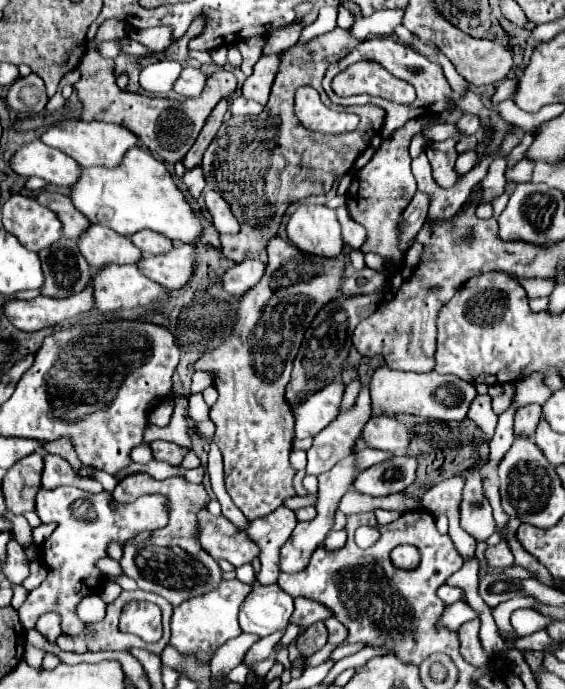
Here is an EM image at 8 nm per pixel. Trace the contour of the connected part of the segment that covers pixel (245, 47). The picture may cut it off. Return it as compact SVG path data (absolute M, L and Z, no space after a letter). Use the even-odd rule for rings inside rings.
M250 37L250 39L242 39L236 43L242 53L242 71L244 73L252 73L254 63L262 57L264 41L266 41L264 37Z

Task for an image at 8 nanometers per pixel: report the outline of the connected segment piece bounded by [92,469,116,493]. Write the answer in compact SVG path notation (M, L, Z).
M95 469L92 479L96 479L96 481L102 485L102 491L108 491L108 493L110 493L110 491L114 489L114 485L116 485L116 479L114 479L112 475L108 475L108 473L104 473L104 471L99 469Z

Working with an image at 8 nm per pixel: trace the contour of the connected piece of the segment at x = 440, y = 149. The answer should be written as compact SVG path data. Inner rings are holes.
M446 139L442 143L428 143L426 155L432 165L432 177L436 183L442 183L442 187L450 187L456 183L458 175L454 173L454 161L458 157L456 153L456 139Z

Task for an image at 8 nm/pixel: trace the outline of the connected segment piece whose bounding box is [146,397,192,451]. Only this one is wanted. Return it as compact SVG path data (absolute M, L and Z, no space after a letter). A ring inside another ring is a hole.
M188 397L178 399L178 407L172 413L172 421L166 427L148 425L146 443L152 443L154 439L168 439L168 441L174 441L176 445L192 451L192 441L188 435Z

